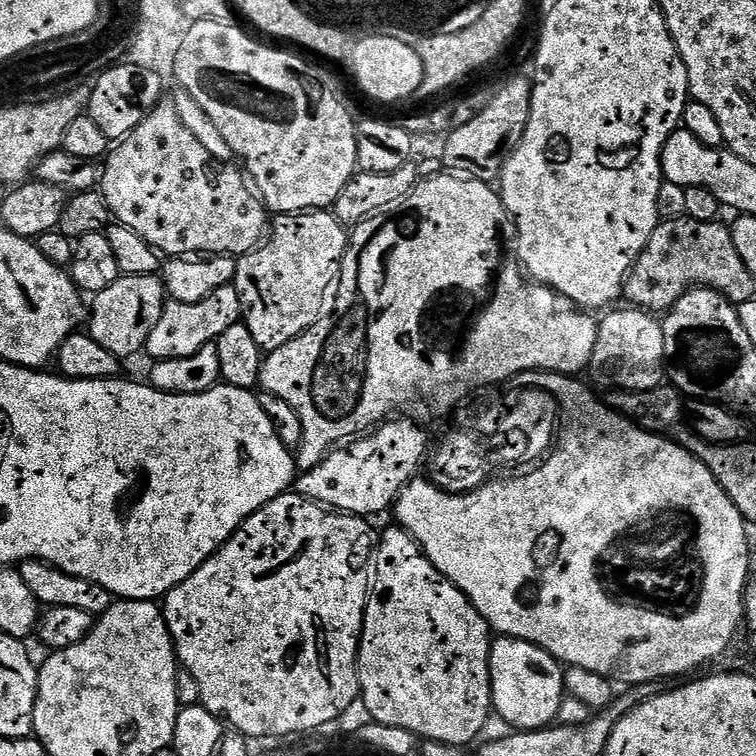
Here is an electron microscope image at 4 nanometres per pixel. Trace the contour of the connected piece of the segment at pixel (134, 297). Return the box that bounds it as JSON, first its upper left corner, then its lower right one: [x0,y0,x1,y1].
[87,274,166,358]

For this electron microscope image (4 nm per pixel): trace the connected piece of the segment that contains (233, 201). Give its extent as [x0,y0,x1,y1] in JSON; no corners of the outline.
[98,102,270,258]

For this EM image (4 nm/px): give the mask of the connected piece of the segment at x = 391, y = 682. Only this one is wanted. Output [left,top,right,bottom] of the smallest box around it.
[356,526,493,746]

